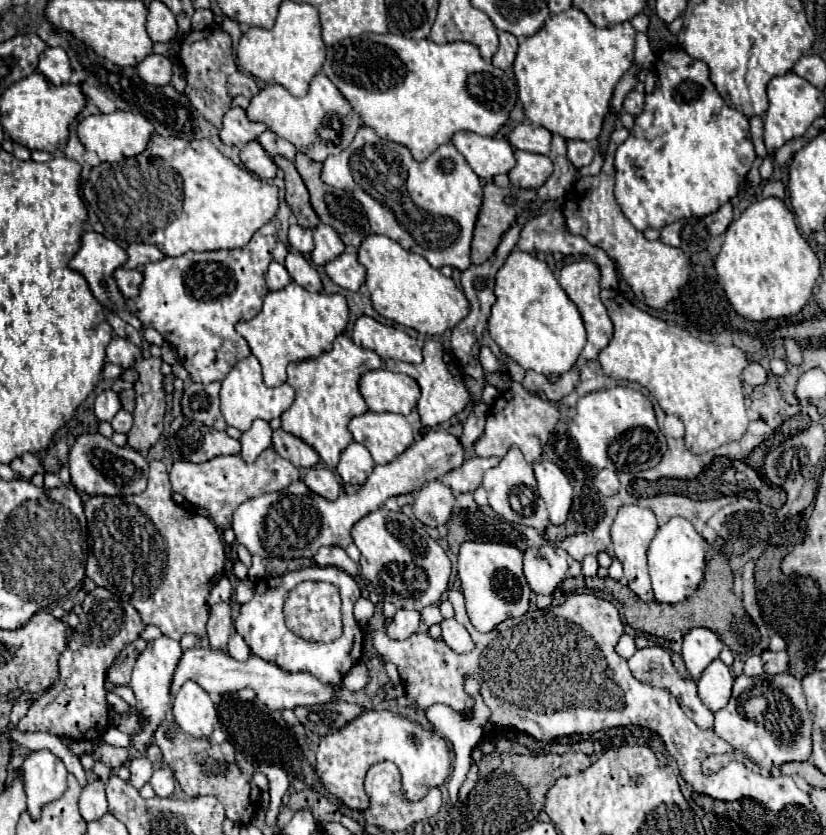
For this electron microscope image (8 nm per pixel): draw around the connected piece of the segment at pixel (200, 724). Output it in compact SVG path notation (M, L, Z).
M185 682L173 700L173 716L179 728L197 738L209 738L217 724L217 710L209 694L197 682Z

